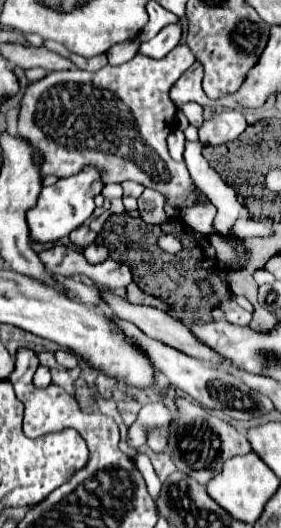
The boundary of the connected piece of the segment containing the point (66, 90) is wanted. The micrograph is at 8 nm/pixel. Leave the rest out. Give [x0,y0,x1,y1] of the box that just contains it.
[19,44,201,210]

